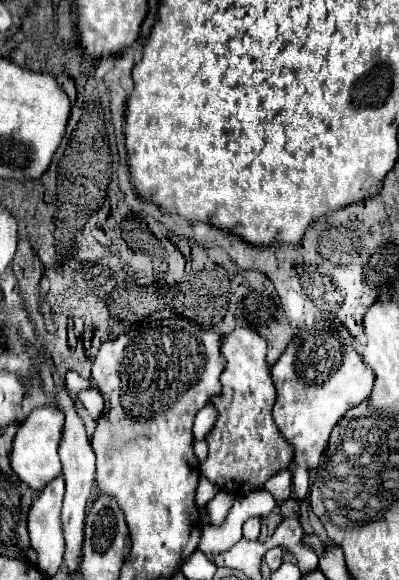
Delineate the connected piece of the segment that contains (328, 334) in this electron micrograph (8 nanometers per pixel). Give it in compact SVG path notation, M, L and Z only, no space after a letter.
M333 324L333 328L325 328L323 332L305 332L305 336L295 336L271 368L271 374L277 388L273 420L283 438L289 434L287 442L295 452L289 464L289 472L293 476L293 498L301 502L309 492L309 472L319 466L333 426L347 410L361 404L365 394L371 392L373 372L355 352L353 336L341 324Z

